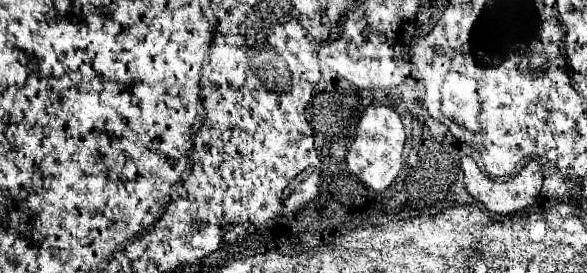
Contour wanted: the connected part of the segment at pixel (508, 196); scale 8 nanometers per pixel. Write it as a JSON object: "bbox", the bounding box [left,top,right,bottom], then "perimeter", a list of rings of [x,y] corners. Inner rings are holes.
{"bbox":[461,157,543,215],"perimeter":[[[463,157],[461,159],[461,169],[465,173],[465,187],[467,187],[467,191],[477,201],[481,201],[489,211],[500,215],[513,214],[527,208],[529,201],[535,199],[535,193],[539,193],[541,183],[543,183],[541,169],[521,169],[513,177],[497,177],[497,179],[495,177],[487,177],[485,173],[481,173],[481,169],[477,167],[477,163],[471,157]]]}

